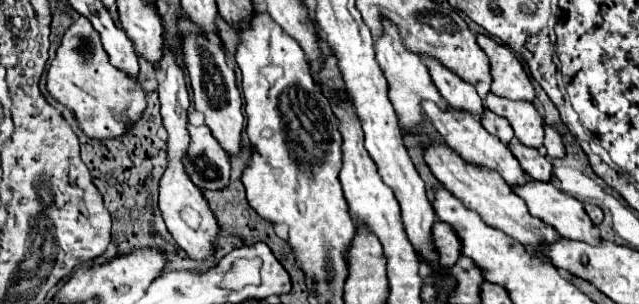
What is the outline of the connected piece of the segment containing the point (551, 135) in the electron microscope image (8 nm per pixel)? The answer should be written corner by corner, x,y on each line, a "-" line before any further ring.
545,126
545,148
547,148
547,156
565,158
565,144
561,140
561,134
551,126

